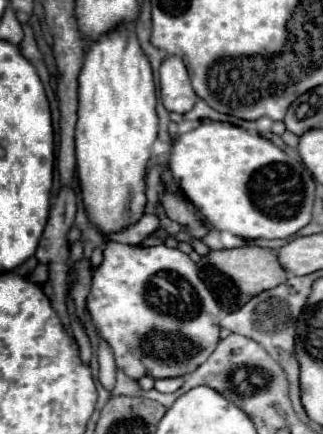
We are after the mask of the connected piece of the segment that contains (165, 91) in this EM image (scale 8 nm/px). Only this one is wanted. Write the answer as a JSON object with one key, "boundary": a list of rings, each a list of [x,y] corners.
{"boundary":[[[166,57],[160,67],[160,99],[168,111],[188,113],[196,103],[186,65],[180,57]]]}

